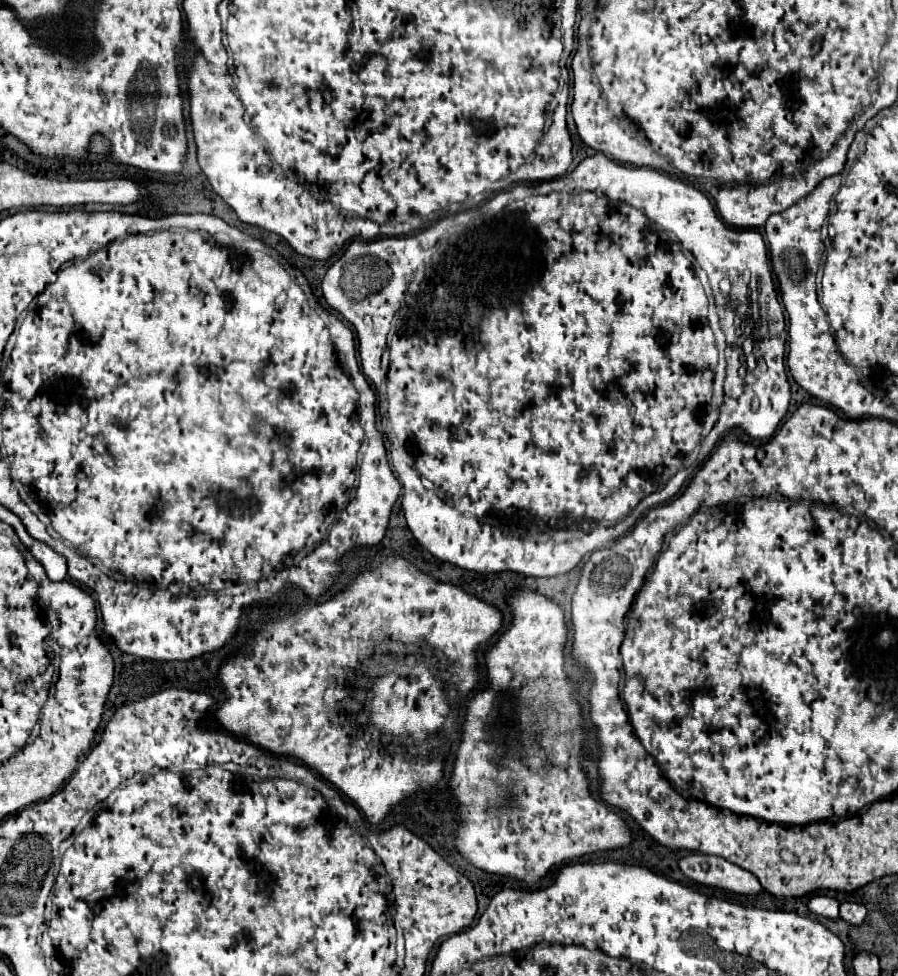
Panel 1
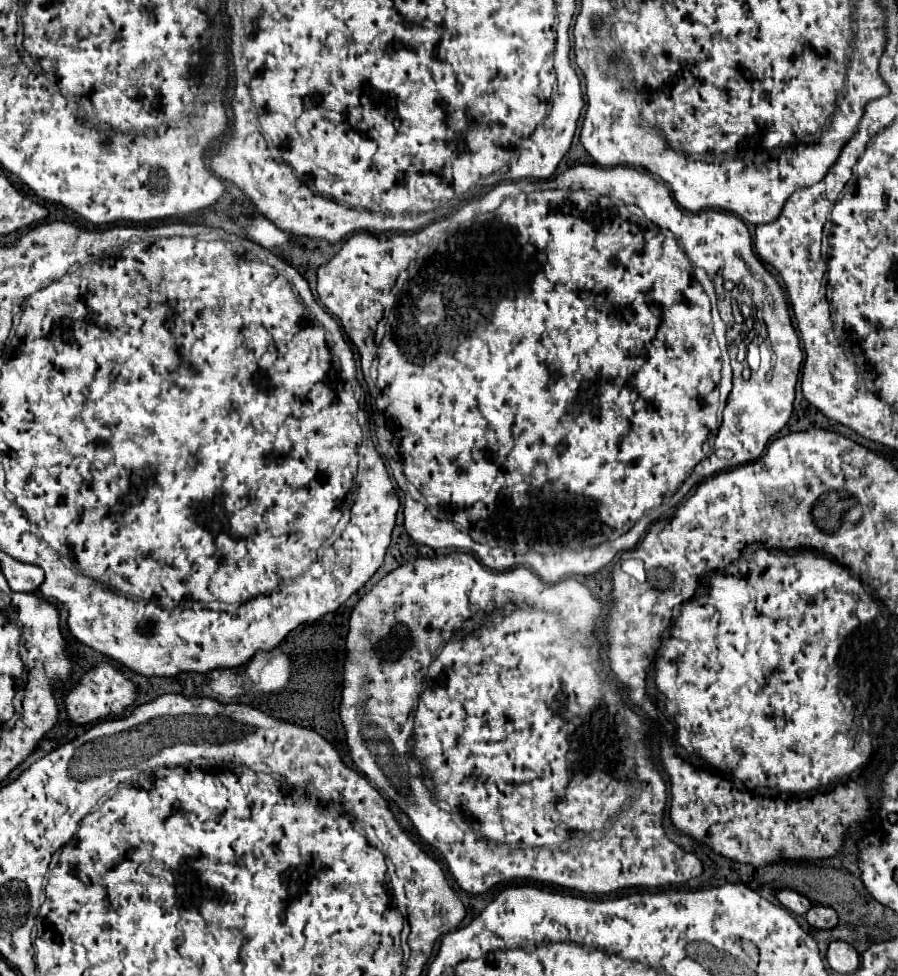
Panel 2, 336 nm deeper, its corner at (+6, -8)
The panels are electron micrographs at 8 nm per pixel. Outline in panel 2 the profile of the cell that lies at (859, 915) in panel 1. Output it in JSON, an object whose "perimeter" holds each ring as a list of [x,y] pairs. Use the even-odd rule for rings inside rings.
{"perimeter":[[[814,904],[814,906],[806,912],[806,920],[808,920],[808,924],[814,926],[814,928],[830,930],[830,928],[836,928],[836,924],[838,924],[838,914],[836,914],[834,908]]]}

